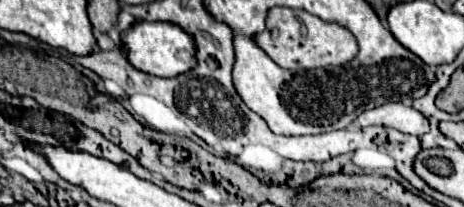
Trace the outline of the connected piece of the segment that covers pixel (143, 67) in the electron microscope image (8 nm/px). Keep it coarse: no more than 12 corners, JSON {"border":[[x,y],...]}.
{"border":[[175,23],[125,35],[135,69],[177,77],[195,67],[195,39]]}

